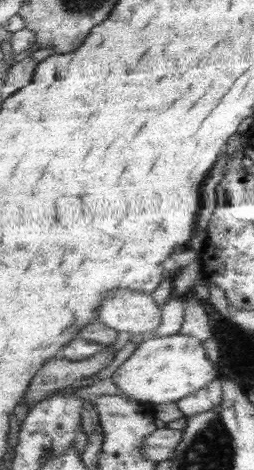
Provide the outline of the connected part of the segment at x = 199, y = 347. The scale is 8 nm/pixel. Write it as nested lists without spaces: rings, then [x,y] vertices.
[[[179,332],[143,341],[114,372],[113,383],[130,399],[154,406],[178,403],[220,378],[201,340]]]

